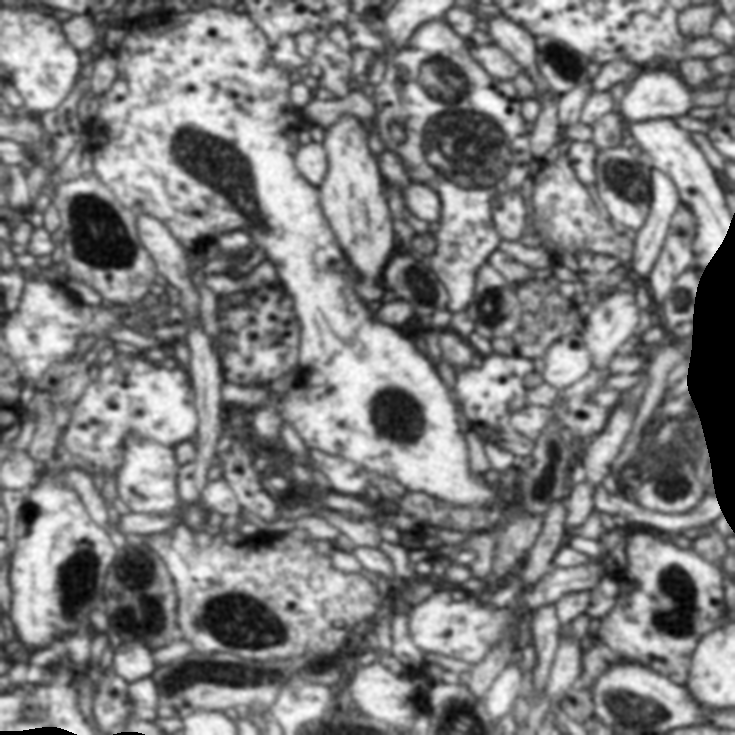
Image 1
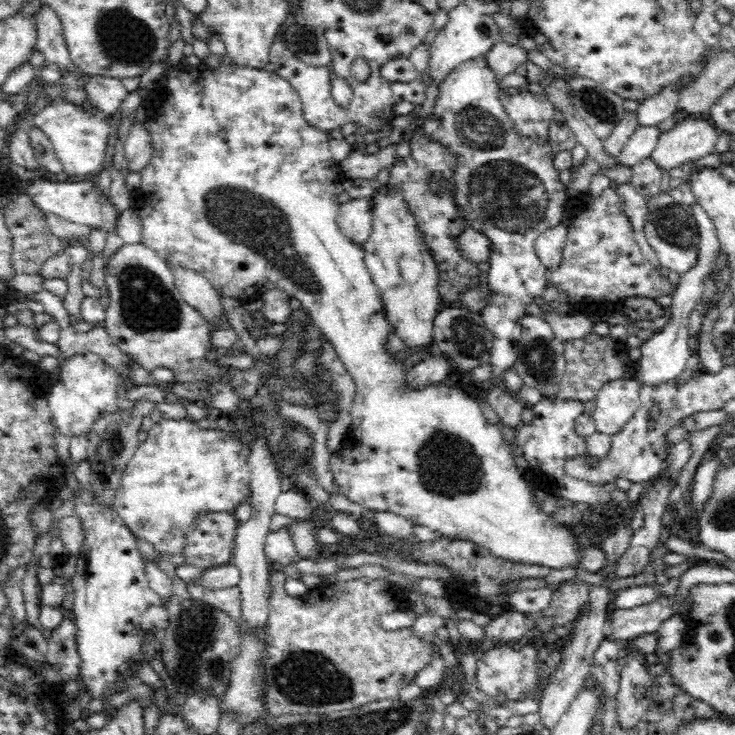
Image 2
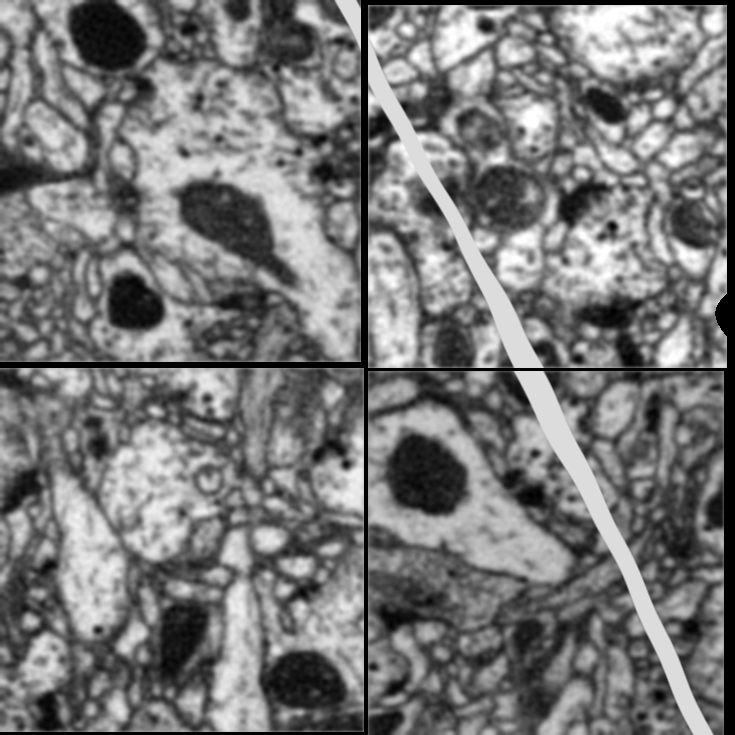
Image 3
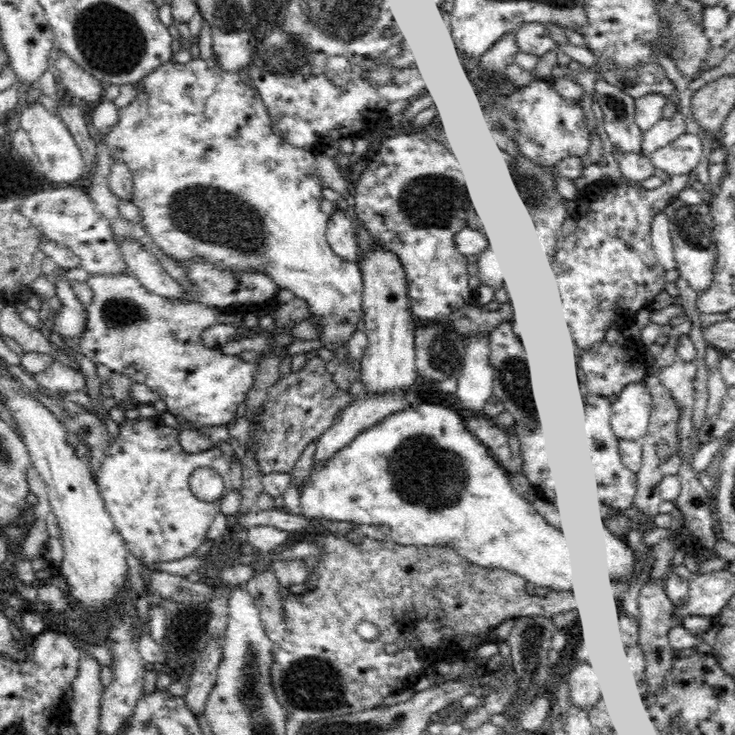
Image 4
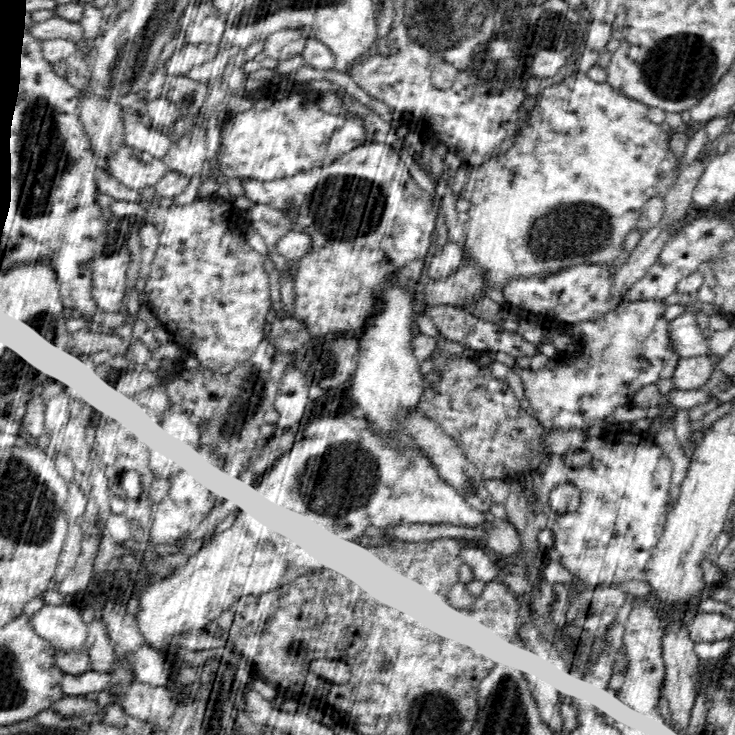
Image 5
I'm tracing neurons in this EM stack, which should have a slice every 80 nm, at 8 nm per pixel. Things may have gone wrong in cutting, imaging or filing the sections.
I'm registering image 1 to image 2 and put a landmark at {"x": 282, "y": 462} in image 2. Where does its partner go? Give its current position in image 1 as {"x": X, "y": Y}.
{"x": 231, "y": 404}

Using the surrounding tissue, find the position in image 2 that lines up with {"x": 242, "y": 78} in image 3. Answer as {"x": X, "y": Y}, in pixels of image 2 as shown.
{"x": 258, "y": 79}

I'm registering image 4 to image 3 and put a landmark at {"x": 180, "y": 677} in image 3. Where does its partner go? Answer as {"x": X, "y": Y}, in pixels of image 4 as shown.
{"x": 183, "y": 679}

